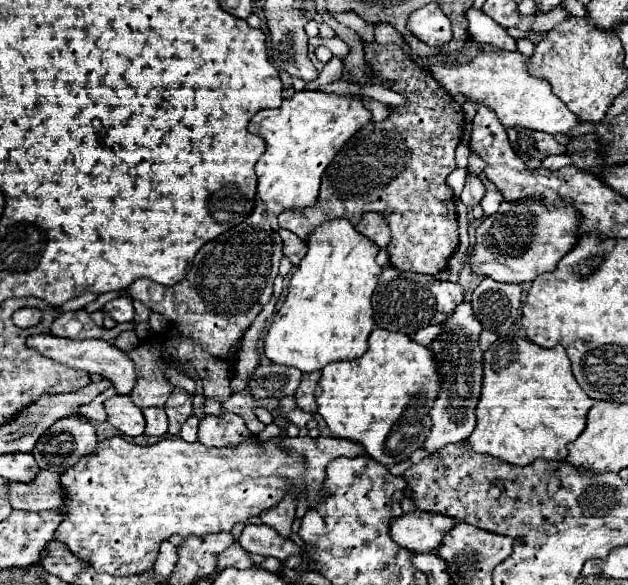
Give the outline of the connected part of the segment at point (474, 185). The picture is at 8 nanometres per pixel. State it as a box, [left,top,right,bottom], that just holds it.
[461,173,485,207]

